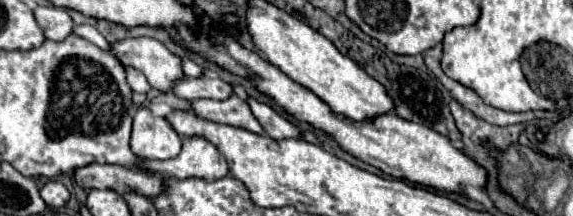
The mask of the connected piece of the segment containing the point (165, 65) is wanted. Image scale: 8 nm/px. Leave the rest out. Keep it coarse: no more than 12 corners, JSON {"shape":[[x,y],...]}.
{"shape":[[151,37],[117,41],[111,55],[163,93],[185,77],[181,57]]}

